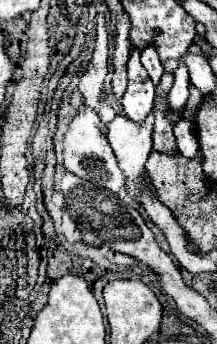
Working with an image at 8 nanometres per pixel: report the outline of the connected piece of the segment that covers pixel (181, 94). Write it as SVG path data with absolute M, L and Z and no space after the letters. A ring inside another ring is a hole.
M180 61L179 66L174 72L173 87L168 93L169 102L172 106L172 113L167 114L167 118L177 122L180 117L178 114L185 106L189 96L189 73L186 65ZM173 114L173 115L171 115Z

